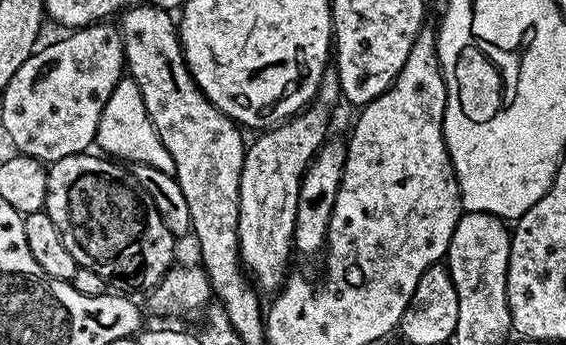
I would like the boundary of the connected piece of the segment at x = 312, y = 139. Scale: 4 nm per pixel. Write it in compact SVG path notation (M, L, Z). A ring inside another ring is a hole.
M329 69L322 77L315 99L304 110L257 134L260 136L256 143L247 144L240 178L240 261L251 282L261 292L279 291L286 278L284 270L288 267L288 254L294 251L292 234L298 213L300 179L309 163L316 158L316 152L329 138L328 118L332 115L332 106L341 99L338 73Z

